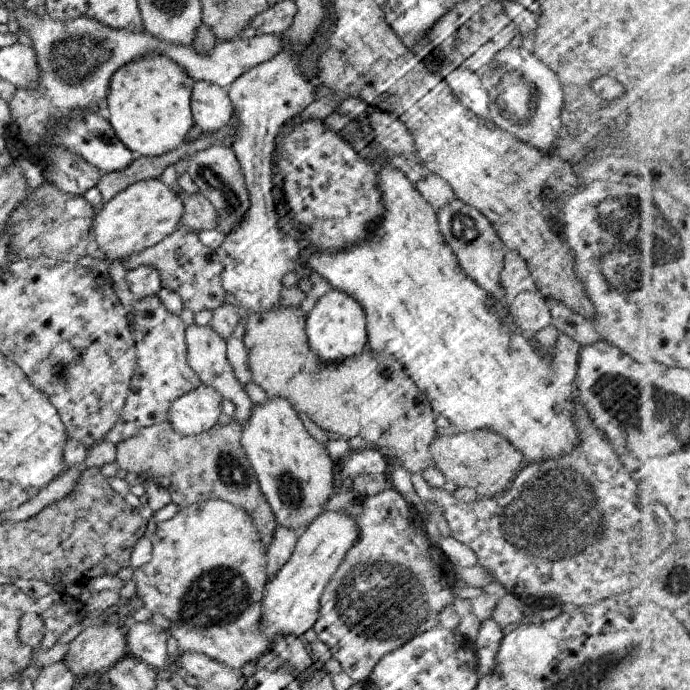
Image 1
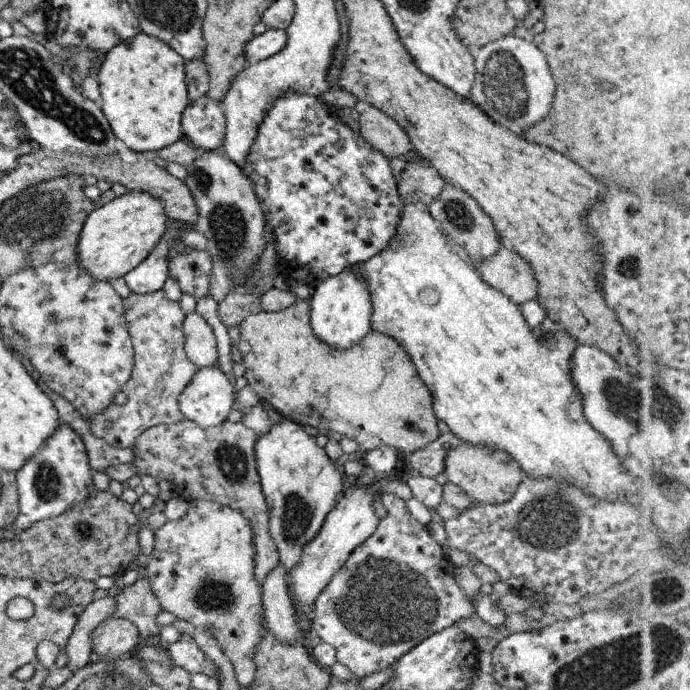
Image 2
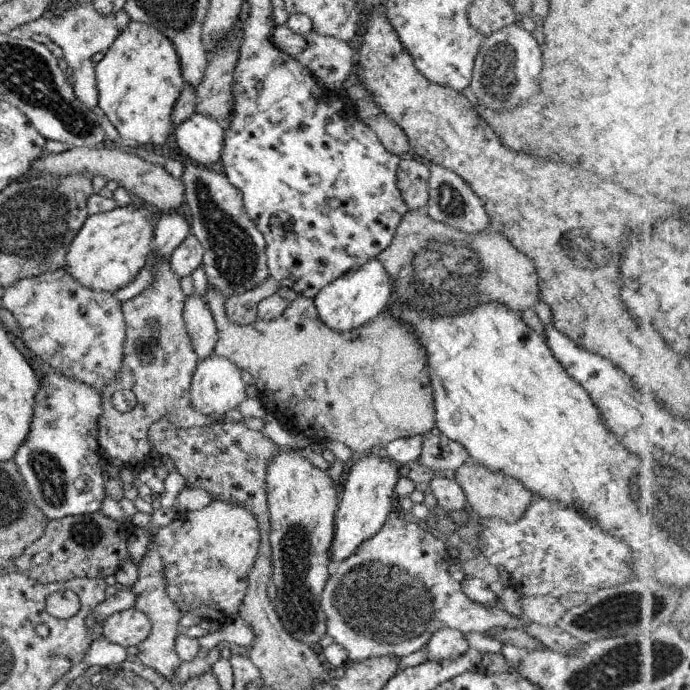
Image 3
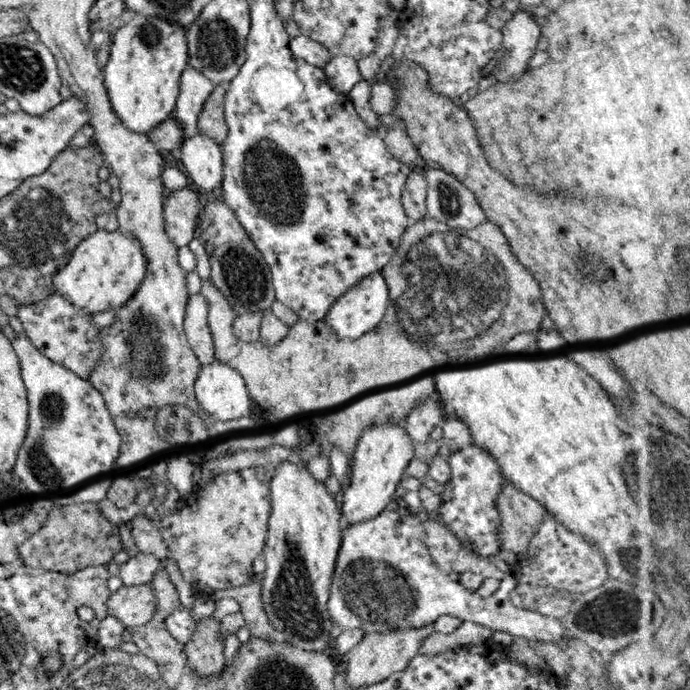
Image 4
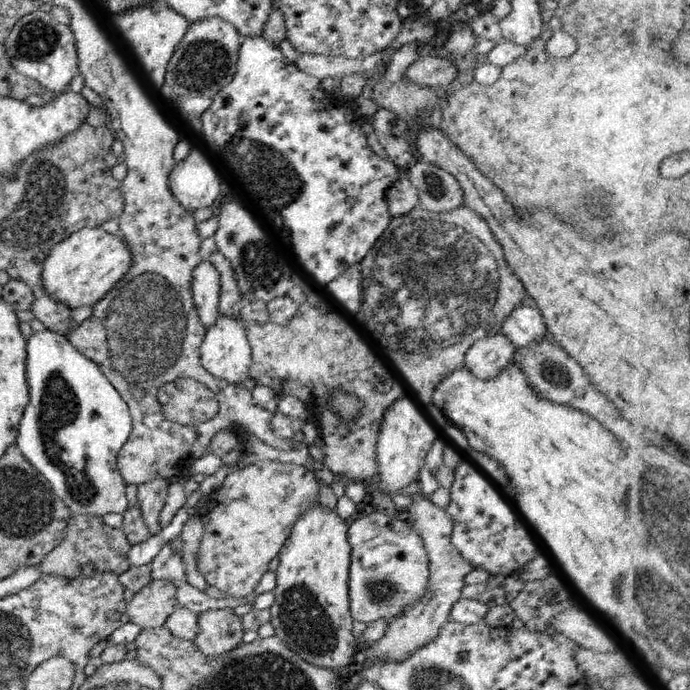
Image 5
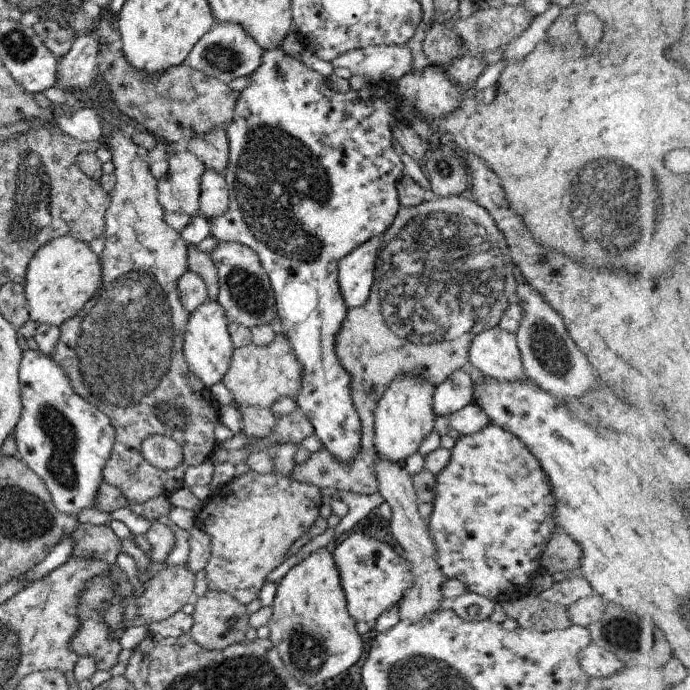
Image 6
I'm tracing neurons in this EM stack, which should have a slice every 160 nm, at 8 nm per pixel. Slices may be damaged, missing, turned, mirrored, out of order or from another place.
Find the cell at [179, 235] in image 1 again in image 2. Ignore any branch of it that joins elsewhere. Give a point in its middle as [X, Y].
[191, 269]

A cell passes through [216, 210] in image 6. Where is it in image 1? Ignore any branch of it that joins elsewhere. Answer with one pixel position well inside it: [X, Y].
[211, 109]

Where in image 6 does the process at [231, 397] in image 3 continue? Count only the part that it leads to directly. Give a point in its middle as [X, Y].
[208, 352]

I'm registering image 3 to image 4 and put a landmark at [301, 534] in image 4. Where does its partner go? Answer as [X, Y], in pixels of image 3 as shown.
[304, 547]

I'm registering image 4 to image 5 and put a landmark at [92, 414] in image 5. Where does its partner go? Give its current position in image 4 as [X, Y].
[85, 438]

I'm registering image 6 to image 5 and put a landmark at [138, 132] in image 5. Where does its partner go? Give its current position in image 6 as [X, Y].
[120, 147]

